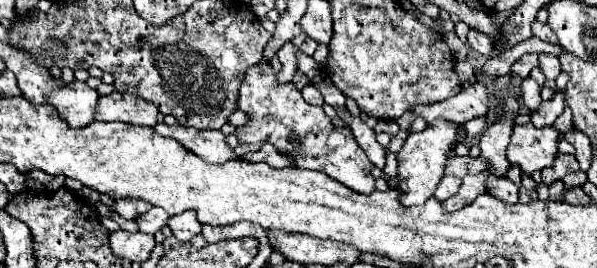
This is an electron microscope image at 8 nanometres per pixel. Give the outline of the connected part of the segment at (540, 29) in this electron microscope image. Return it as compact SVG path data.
M534 22L532 24L532 34L534 36L538 36L540 40L544 40L544 42L550 42L550 44L556 44L558 40L556 40L556 34L548 28L548 24L542 24L542 22Z

